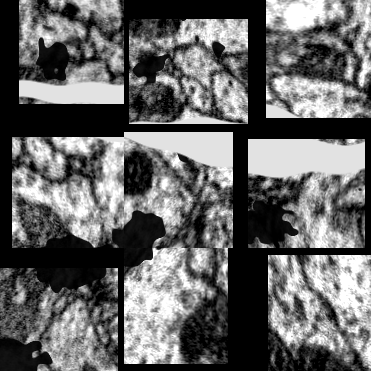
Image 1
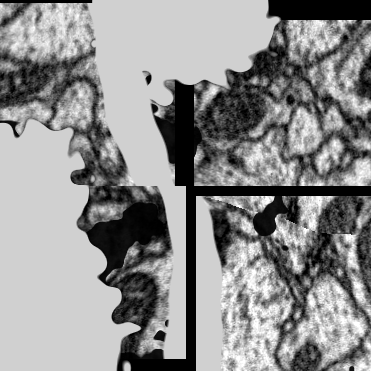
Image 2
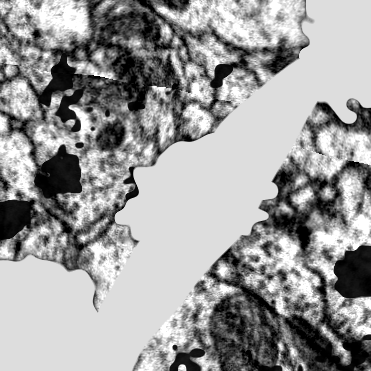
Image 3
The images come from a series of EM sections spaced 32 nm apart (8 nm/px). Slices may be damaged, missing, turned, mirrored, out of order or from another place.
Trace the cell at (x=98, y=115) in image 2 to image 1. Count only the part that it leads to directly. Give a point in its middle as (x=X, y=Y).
(x=198, y=97)

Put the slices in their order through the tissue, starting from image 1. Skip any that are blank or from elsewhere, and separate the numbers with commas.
1, 3, 2

